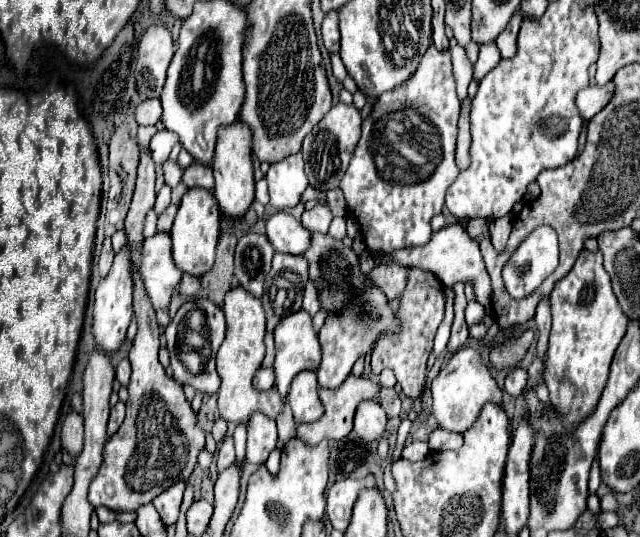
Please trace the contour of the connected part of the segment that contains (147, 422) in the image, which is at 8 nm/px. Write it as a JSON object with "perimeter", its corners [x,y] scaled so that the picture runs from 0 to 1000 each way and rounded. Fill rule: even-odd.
{"perimeter":[[[220,279],[220,302],[214,317],[214,346],[208,376],[195,410],[198,454],[205,462],[208,484],[208,555],[211,555],[211,592],[217,596],[217,615],[211,626],[205,670],[205,711],[202,711],[202,745],[198,775],[180,812],[170,816],[164,831],[164,857],[142,898],[139,935],[152,946],[158,939],[170,942],[177,953],[205,953],[217,942],[236,935],[255,912],[273,898],[289,898],[308,868],[308,849],[320,834],[320,801],[311,786],[311,767],[302,764],[298,749],[289,741],[286,719],[277,715],[267,700],[258,696],[258,685],[245,670],[248,652],[248,607],[242,596],[242,574],[227,551],[227,529],[220,529],[217,492],[220,492],[220,458],[223,458],[223,417],[230,395],[242,380],[242,302],[233,283]]]}

